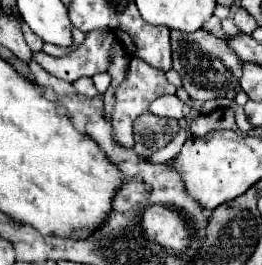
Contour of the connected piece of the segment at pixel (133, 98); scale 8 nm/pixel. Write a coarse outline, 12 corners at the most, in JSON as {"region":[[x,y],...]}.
{"region":[[131,59],[117,87],[113,133],[133,147],[133,121],[161,95],[173,95],[165,71]]}

